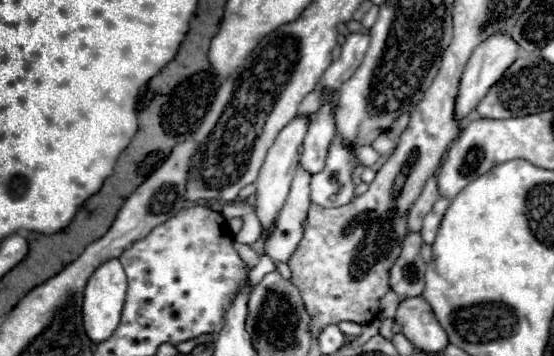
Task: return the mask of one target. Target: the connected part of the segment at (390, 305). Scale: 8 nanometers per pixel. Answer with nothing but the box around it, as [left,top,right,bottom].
[379,290,401,320]

